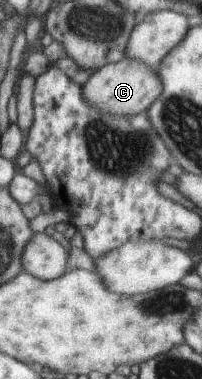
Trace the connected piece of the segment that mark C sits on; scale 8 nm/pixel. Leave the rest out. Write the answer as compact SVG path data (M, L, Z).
M121 58L95 71L81 86L84 100L101 113L117 116L137 115L145 112L161 94L162 82L155 70L131 59Z

